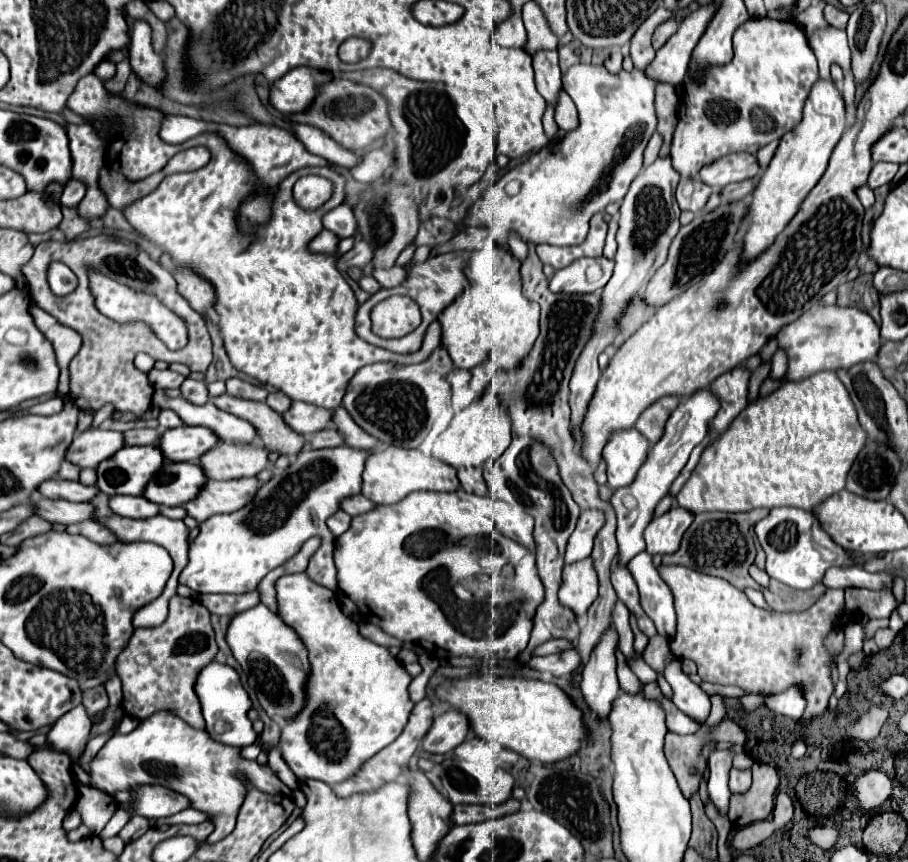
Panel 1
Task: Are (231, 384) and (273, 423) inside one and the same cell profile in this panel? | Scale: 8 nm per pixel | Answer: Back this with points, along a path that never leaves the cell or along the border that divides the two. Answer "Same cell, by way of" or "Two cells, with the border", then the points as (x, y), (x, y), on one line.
Two cells, with the border (227, 392), (232, 397), (239, 397), (243, 400), (266, 402)

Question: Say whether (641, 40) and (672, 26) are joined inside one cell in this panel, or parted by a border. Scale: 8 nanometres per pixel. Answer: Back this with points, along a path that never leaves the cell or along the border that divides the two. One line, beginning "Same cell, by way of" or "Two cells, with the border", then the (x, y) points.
Two cells, with the border (656, 50), (651, 44), (654, 31), (658, 25), (661, 25), (671, 16)

